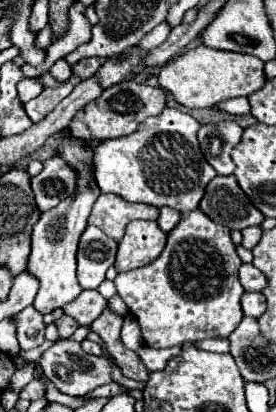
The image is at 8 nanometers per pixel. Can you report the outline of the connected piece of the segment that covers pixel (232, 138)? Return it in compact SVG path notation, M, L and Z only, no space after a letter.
M211 122L199 130L199 144L205 160L217 170L217 174L233 174L235 164L231 160L233 146L241 140L243 128L235 122Z

